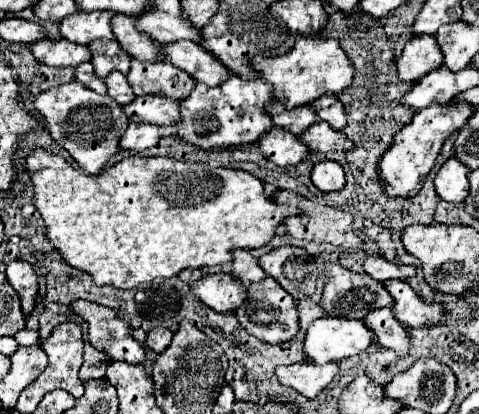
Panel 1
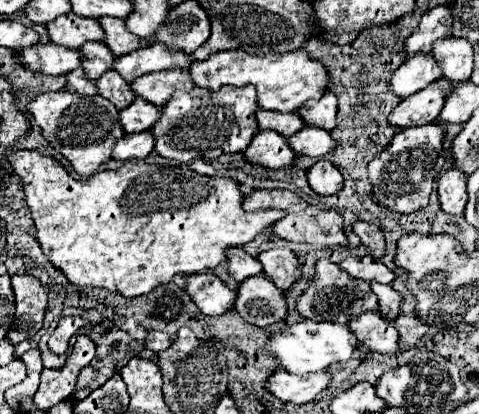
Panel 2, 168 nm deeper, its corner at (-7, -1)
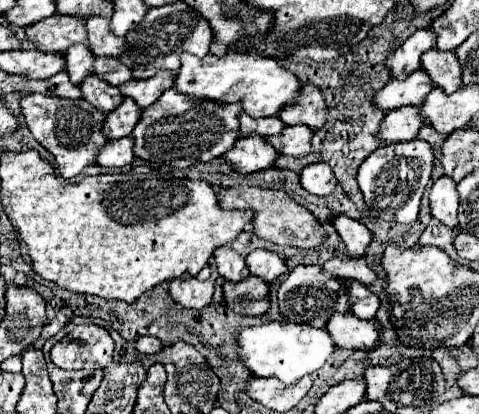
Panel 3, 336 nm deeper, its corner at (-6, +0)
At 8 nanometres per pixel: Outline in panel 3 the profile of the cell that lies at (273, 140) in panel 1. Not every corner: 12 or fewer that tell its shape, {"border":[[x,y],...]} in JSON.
{"border":[[245,136],[225,154],[241,174],[267,170],[277,160],[263,136]]}

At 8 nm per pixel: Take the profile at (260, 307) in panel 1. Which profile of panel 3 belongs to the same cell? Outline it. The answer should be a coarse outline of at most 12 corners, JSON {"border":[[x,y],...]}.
{"border":[[257,276],[225,282],[227,306],[261,316],[271,306],[269,286]]}

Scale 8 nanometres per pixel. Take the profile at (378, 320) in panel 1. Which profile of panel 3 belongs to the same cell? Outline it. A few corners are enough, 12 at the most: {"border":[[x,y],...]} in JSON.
{"border":[[353,312],[333,314],[327,324],[339,348],[371,350],[381,326]]}

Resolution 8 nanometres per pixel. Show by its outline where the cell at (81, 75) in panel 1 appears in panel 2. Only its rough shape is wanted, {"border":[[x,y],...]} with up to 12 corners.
{"border":[[80,67],[66,79],[80,95],[96,95],[96,85],[86,79]]}

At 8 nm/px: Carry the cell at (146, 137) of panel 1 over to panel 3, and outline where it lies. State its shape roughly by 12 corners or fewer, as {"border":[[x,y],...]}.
{"border":[[133,138],[109,140],[99,152],[99,166],[131,164]]}

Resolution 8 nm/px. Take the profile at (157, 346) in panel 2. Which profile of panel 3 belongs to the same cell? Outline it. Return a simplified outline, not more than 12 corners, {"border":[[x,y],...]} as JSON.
{"border":[[141,336],[135,348],[143,354],[163,350],[159,338]]}

